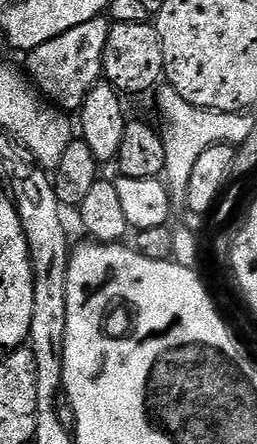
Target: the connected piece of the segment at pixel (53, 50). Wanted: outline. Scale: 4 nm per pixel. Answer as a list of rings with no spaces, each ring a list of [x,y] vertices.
[[[105,16],[95,17],[27,54],[27,74],[47,100],[68,113],[74,113],[80,109],[89,90],[103,76],[101,61],[111,26],[111,22]]]

